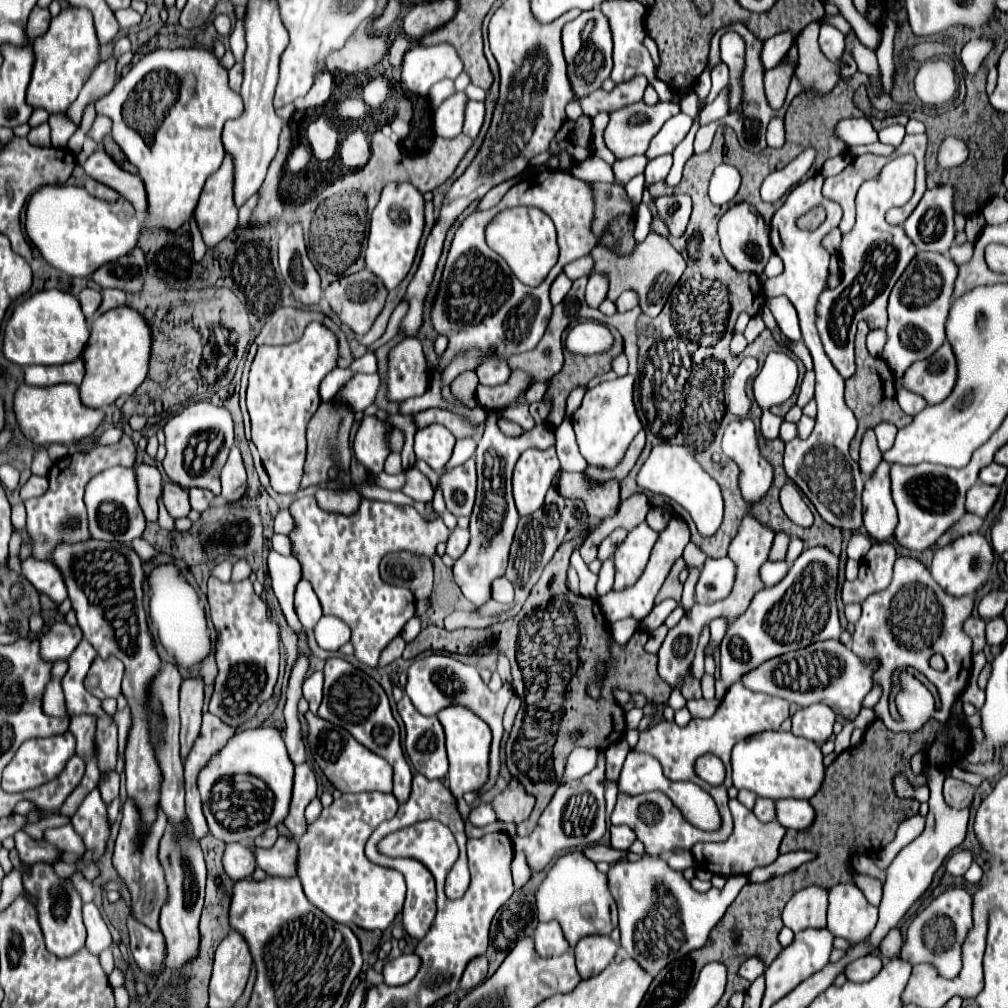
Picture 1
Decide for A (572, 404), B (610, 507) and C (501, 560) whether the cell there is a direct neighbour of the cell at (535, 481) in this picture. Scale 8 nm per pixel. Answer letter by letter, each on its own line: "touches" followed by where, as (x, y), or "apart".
A: apart
B: touches (555, 477)
C: touches (512, 486)

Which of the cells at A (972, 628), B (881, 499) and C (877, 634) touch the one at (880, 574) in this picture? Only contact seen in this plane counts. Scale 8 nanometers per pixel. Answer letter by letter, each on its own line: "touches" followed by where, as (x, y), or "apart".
A: apart
B: touches (883, 542)
C: touches (887, 585)

